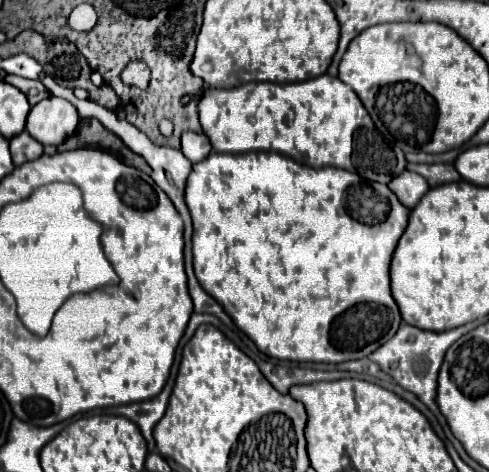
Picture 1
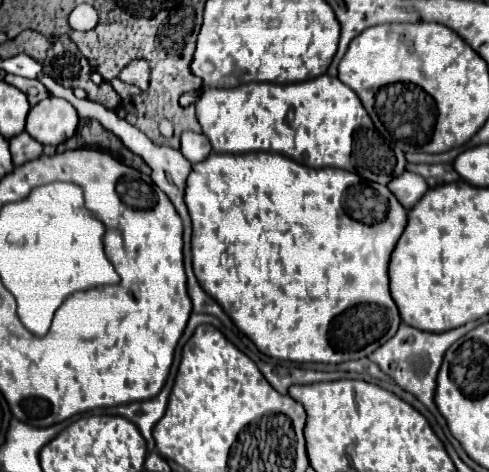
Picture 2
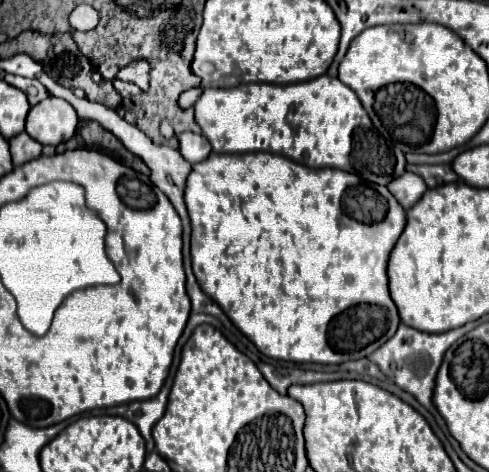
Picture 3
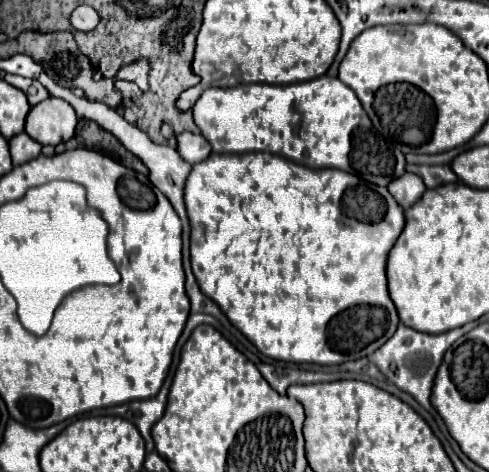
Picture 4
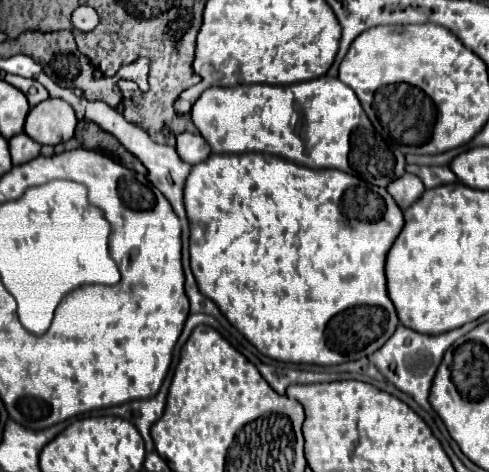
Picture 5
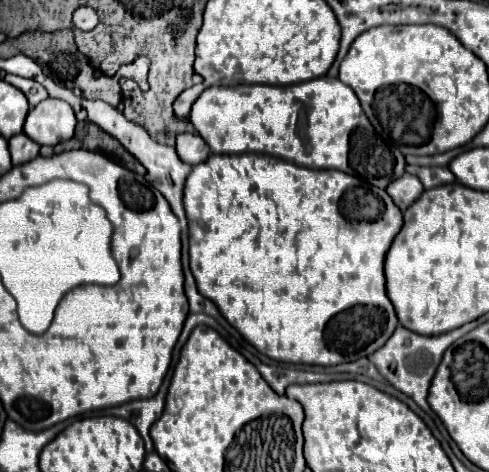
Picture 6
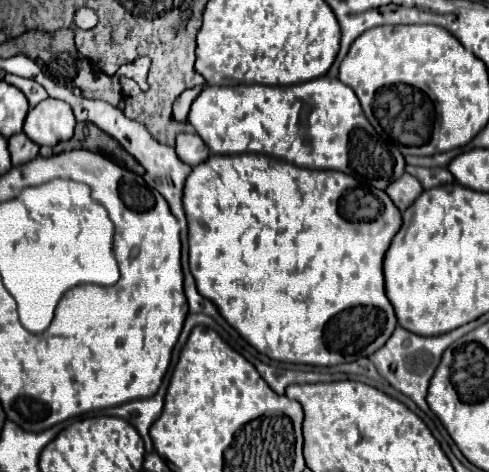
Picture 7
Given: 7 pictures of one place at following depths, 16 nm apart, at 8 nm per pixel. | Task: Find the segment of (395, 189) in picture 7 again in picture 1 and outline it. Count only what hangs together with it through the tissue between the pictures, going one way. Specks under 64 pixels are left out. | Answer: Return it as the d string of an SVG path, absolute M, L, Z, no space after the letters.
M404 170L400 176L396 176L394 180L390 180L388 188L396 194L396 198L406 208L414 208L420 202L420 198L428 192L430 186L426 184L426 180L420 174Z

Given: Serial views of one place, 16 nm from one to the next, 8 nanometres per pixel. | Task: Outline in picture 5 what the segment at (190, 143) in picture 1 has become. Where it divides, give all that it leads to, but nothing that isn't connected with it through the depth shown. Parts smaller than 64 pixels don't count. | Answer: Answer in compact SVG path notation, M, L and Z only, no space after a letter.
M184 132L184 134L176 136L176 152L180 154L180 158L184 162L194 166L210 156L210 146L206 144L206 140L200 134Z

